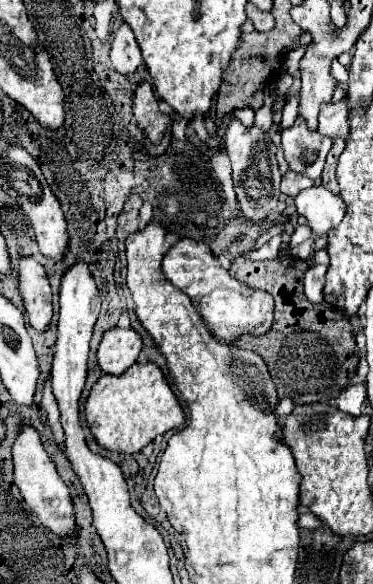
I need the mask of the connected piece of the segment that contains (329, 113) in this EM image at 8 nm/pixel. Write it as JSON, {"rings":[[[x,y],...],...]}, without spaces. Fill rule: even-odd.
{"rings":[[[341,100],[341,102],[329,102],[329,104],[323,104],[321,112],[319,112],[319,128],[317,128],[321,134],[325,136],[343,136],[347,138],[347,132],[349,132],[349,106],[347,106],[347,100]]]}

